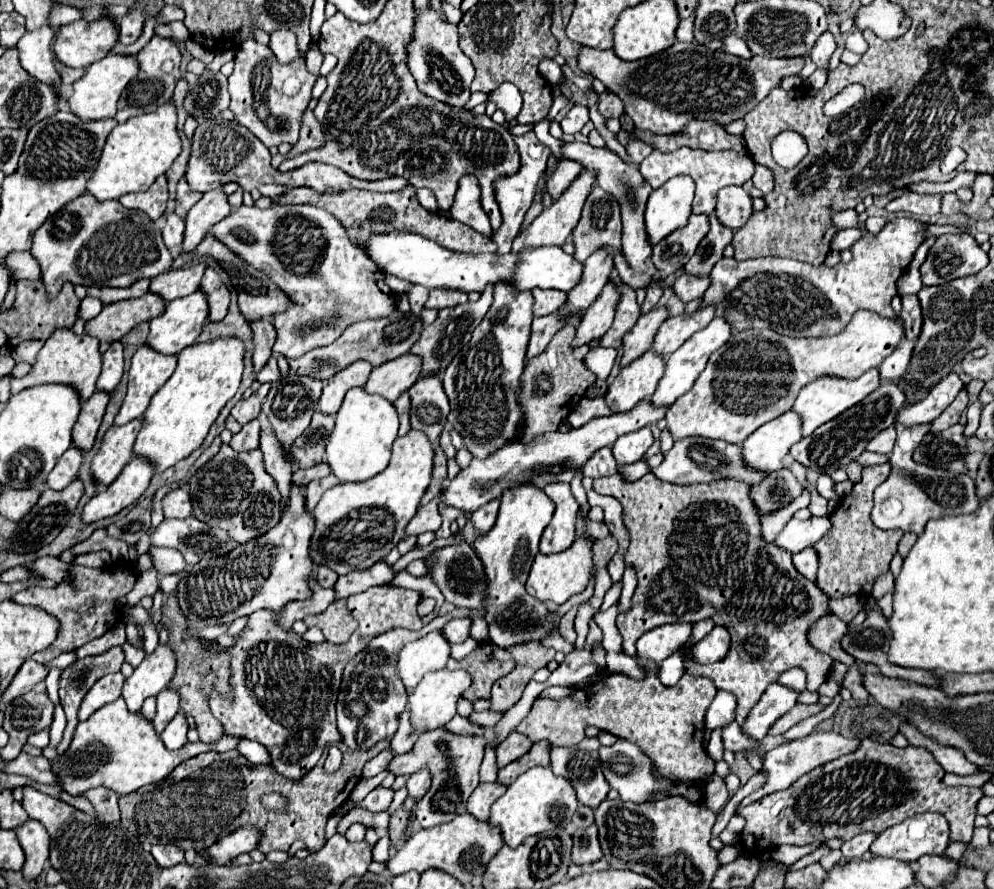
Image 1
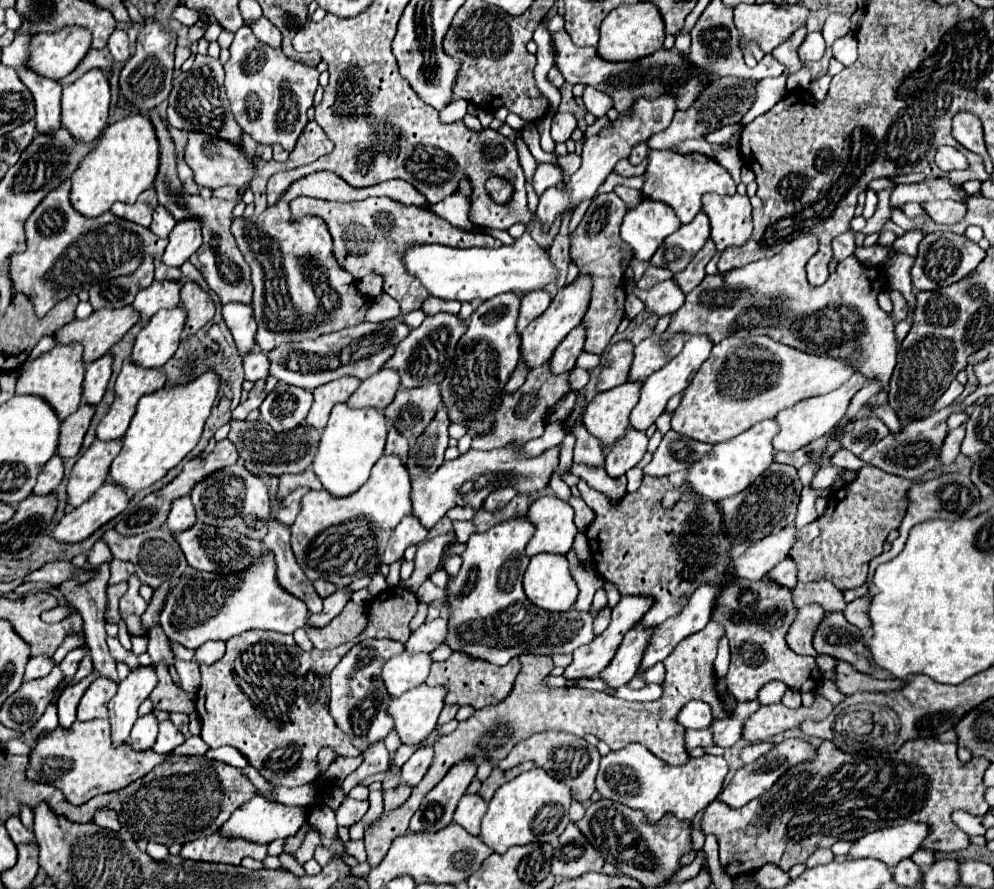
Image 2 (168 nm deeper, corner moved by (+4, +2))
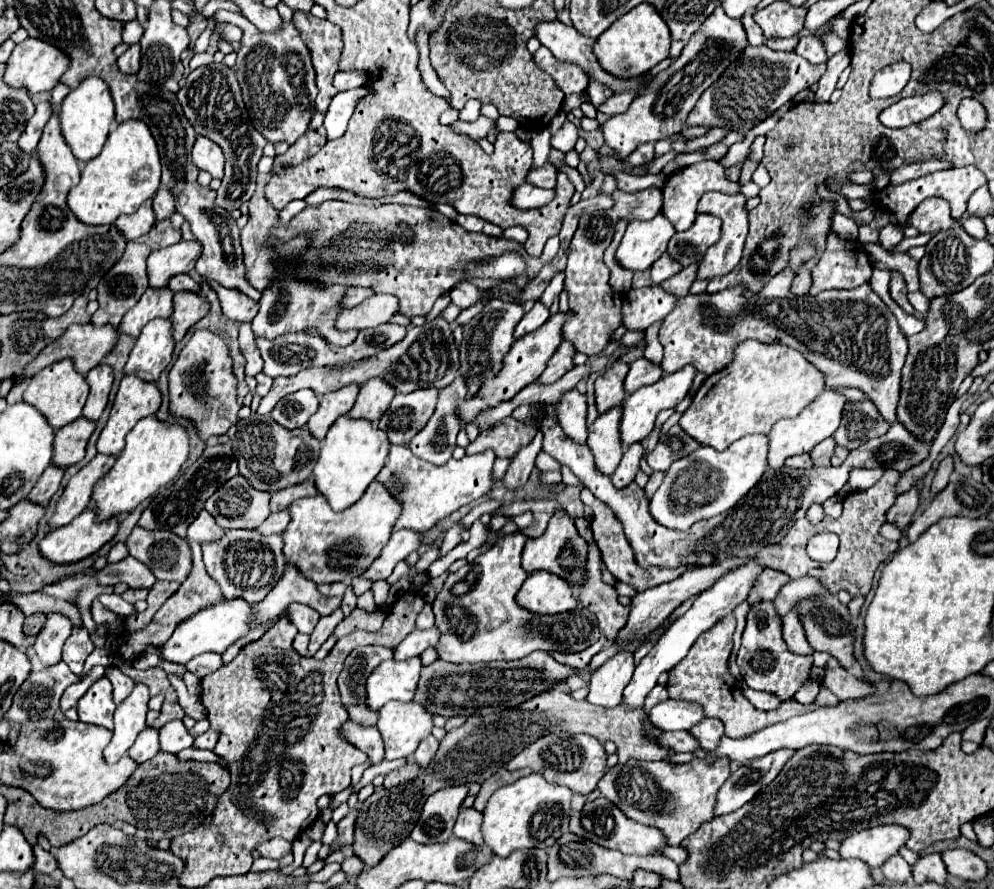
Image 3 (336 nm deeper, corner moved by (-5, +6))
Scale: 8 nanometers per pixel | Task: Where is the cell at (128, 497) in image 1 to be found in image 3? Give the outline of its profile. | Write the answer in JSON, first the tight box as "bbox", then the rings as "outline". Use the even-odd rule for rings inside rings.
{"bbox":[40,510,118,564],"outline":[[[92,510],[82,512],[68,526],[48,532],[40,544],[40,556],[52,564],[74,564],[92,554],[96,554],[106,542],[114,538],[118,530],[118,520],[96,522]]]}

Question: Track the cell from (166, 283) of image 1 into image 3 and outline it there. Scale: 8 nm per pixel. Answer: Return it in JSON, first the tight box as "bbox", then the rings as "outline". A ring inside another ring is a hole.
{"bbox":[120,288,174,338],"outline":[[[148,288],[144,292],[144,296],[140,298],[140,302],[124,314],[124,318],[120,322],[120,332],[136,338],[140,334],[142,326],[146,326],[152,318],[170,318],[172,296],[174,296],[174,292],[168,288],[164,288],[164,290]]]}

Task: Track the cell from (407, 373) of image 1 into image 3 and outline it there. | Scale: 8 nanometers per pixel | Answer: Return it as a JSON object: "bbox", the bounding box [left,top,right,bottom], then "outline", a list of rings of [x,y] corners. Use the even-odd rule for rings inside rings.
{"bbox":[348,378,394,422],"outline":[[[372,378],[360,388],[360,394],[356,398],[354,408],[348,412],[350,418],[364,418],[370,422],[378,422],[380,416],[388,410],[392,398],[394,398],[394,388],[386,384],[380,378]]]}

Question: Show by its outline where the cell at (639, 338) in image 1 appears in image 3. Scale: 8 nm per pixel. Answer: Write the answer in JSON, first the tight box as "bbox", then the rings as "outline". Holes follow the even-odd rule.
{"bbox":[594,360,628,414],"outline":[[[616,360],[610,368],[604,370],[604,374],[600,374],[594,382],[596,386],[596,408],[598,414],[608,412],[614,406],[620,406],[620,402],[624,402],[626,394],[624,394],[624,376],[628,374],[628,364],[624,364],[622,360]]]}

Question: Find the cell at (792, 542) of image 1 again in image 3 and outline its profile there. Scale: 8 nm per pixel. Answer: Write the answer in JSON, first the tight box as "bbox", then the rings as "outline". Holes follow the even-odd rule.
{"bbox":[622,560,764,710],"outline":[[[750,560],[748,564],[736,568],[736,570],[732,570],[730,574],[726,574],[724,578],[720,578],[710,590],[706,590],[704,594],[700,594],[700,596],[694,600],[692,608],[690,608],[684,616],[680,616],[680,618],[660,636],[660,640],[654,644],[654,648],[648,652],[648,656],[636,666],[630,684],[624,688],[622,704],[624,704],[628,710],[642,708],[642,706],[644,706],[644,700],[646,700],[646,696],[648,696],[648,692],[656,686],[658,676],[660,676],[662,672],[672,670],[672,668],[688,654],[690,646],[694,644],[694,640],[696,640],[702,632],[710,630],[720,618],[724,618],[726,614],[730,614],[730,612],[738,606],[738,602],[742,602],[742,600],[748,598],[748,590],[752,588],[752,582],[756,580],[756,576],[758,576],[762,570],[764,570],[764,568],[762,568],[760,564],[756,564],[754,560]]]}

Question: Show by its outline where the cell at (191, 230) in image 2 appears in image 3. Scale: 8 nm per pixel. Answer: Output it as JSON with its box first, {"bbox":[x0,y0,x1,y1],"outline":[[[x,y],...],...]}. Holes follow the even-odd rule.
{"bbox":[146,240,202,290],"outline":[[[180,240],[178,244],[172,244],[168,248],[154,250],[146,262],[148,286],[160,290],[168,286],[168,278],[176,274],[190,274],[194,270],[196,260],[200,258],[200,252],[202,252],[200,242],[186,240]]]}

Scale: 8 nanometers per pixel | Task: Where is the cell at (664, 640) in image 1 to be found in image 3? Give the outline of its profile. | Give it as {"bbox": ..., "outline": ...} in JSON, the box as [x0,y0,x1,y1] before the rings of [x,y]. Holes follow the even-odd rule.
{"bbox":[586,652,634,708],"outline":[[[630,652],[612,656],[604,666],[594,670],[590,678],[590,690],[586,700],[594,706],[614,708],[622,702],[622,690],[630,682],[634,672],[634,660]]]}

